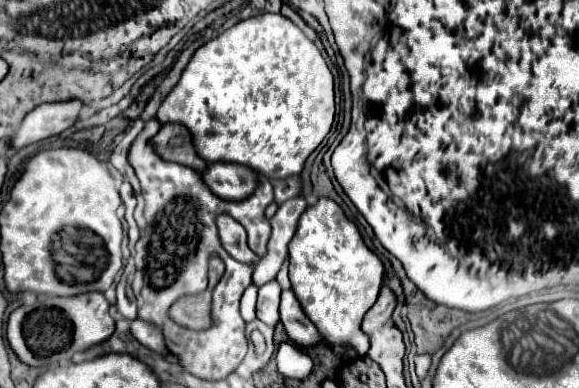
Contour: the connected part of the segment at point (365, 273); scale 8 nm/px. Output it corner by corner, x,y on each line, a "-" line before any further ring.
321,197
315,205
309,205
303,211
297,231
289,243
289,261
293,293
321,337
331,345
349,343
359,355
365,355
369,339
361,333
359,325
363,313
367,313
379,295
383,263
367,249
359,229
345,217
343,209
335,201

